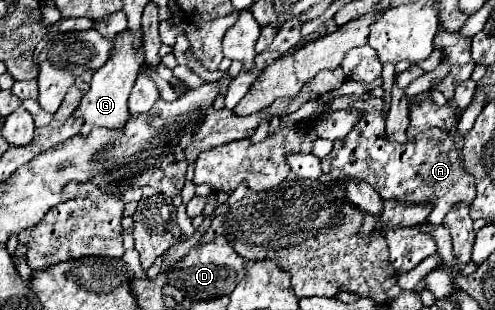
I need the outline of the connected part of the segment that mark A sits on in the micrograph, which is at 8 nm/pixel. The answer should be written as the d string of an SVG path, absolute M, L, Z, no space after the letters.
M369 91L363 95L341 95L329 99L325 103L325 111L335 109L359 109L363 113L353 131L335 141L331 155L323 161L325 169L319 177L321 183L331 183L329 189L341 203L349 203L345 197L347 183L365 181L381 195L381 199L389 199L389 195L393 195L393 199L399 199L399 203L405 205L429 203L431 213L427 223L431 225L443 223L445 213L457 203L467 203L469 207L473 205L475 181L463 169L463 159L459 157L455 141L447 131L433 127L427 129L427 135L407 139L407 143L393 141L385 133L385 103L383 99L373 97Z

